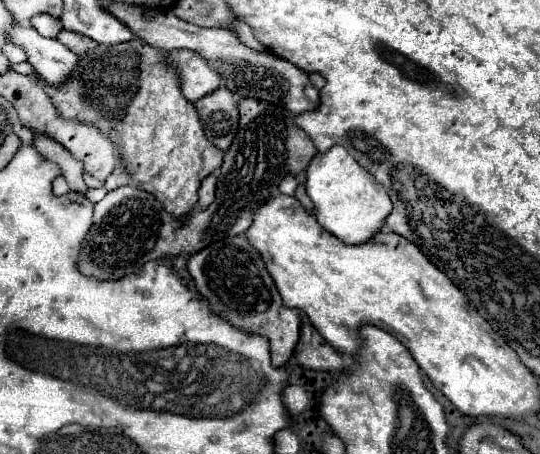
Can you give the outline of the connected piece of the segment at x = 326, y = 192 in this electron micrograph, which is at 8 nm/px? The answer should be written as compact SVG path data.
M339 144L331 146L323 154L317 152L313 156L307 168L305 190L315 204L317 222L345 244L367 242L381 228L385 216L391 210L391 200L385 188Z

